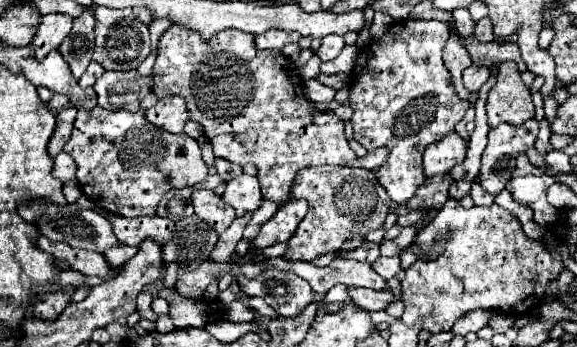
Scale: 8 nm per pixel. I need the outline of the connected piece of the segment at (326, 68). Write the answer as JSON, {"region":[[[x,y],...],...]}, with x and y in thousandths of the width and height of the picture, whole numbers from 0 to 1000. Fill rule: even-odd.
{"region":[[[598,130],[598,141],[588,153],[588,164],[581,164],[577,176],[556,182],[556,210],[560,216],[584,216],[584,210],[608,216],[619,159],[622,159],[622,141],[615,130]]]}

